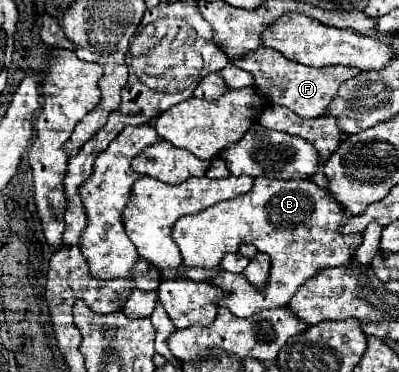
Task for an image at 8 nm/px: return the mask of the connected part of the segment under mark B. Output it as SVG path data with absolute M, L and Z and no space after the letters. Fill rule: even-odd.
M257 177L249 193L179 219L171 237L187 267L217 267L223 255L235 253L241 243L251 243L259 252L271 257L271 271L261 289L247 283L245 275L217 275L215 279L209 279L211 285L227 293L227 297L217 301L219 305L225 305L237 317L249 317L261 309L285 307L305 279L313 277L323 267L339 267L355 255L361 235L339 235L337 229L343 219L345 211L339 203L307 179L277 181Z

